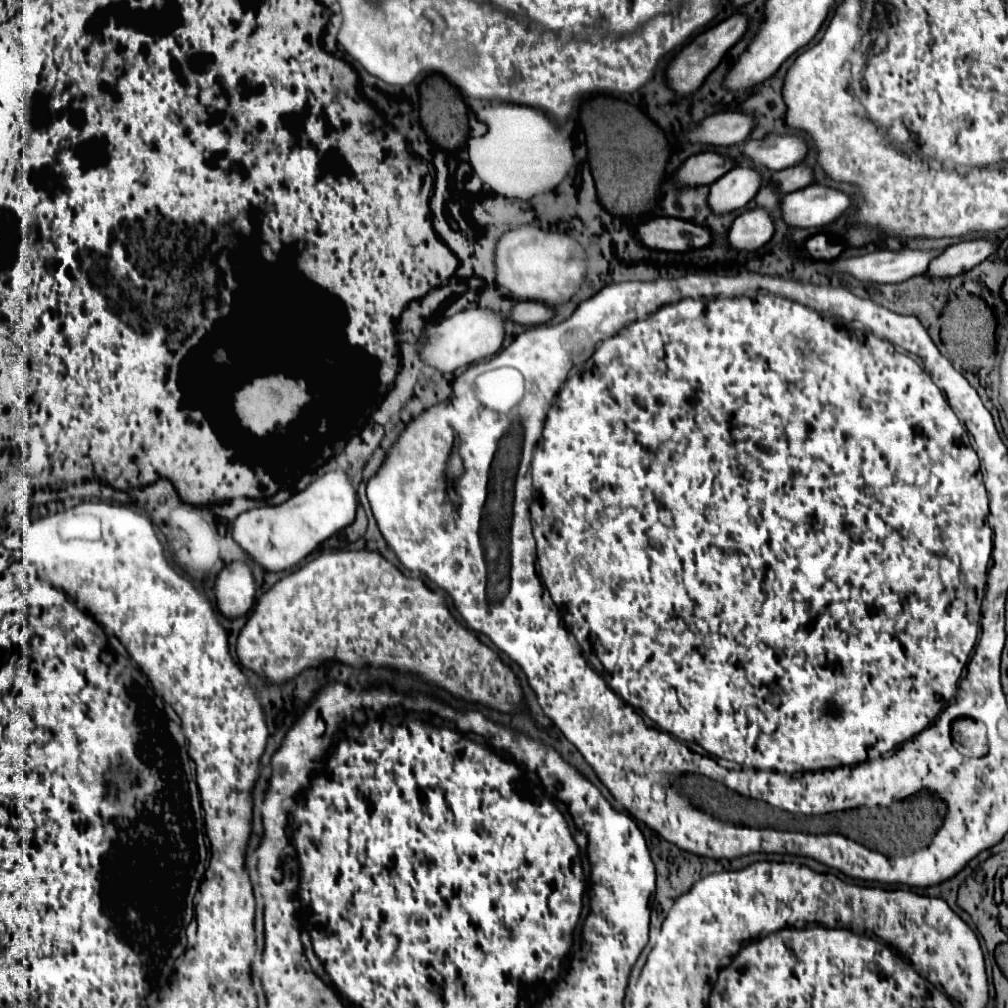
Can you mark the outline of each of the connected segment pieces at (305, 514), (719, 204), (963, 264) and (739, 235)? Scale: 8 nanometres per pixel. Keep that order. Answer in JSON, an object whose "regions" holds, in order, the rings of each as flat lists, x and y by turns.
{"regions":[[[329,472,279,506,255,508,233,522,233,540,267,572,281,572,301,562,325,538,355,520,355,488,345,472]],[[731,168,723,178,715,180,709,190,707,204,713,214,729,214,743,208,759,190,759,174,751,168]],[[963,240,959,244,953,244,943,250,933,264,929,264,929,272,925,276,929,278,951,278,969,272,977,264,981,264,989,254,997,250,995,244,989,240]],[[755,208,739,214,727,234,729,248,737,252,753,252,767,244,773,236,775,228,769,214,763,208]]]}

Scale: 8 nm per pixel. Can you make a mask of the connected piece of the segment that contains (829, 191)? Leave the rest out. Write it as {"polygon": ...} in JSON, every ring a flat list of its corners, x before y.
{"polygon":[[805,186,781,198,781,216,785,224,795,228,815,228,833,222,849,208,847,194,827,186]]}

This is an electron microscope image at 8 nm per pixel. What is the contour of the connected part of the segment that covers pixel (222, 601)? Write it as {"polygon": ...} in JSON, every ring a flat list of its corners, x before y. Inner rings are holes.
{"polygon":[[231,562,215,578,217,608,225,618,245,616,255,602,255,580,243,562]]}

